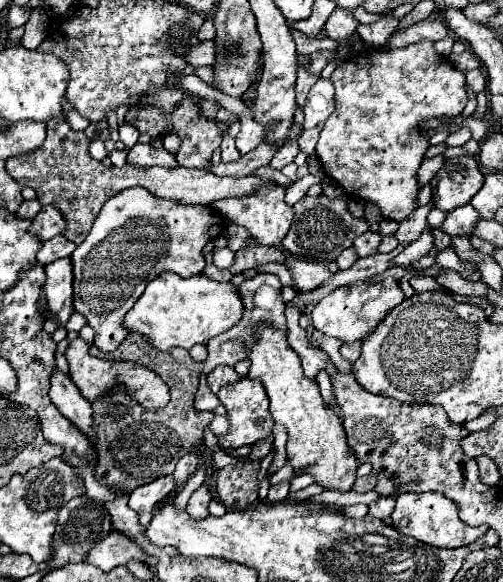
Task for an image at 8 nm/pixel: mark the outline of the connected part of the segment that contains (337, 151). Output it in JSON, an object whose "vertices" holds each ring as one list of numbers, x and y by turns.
{"vertices":[[423,39,399,49,369,49,337,65,331,75,331,83,335,85,335,111,329,115,325,127,321,129,317,157,321,159,321,165,325,167,323,171,329,179,339,183,349,195,377,205,385,219,401,221,417,207,417,169,429,147,429,139,419,135,419,123,423,119,441,115,457,117,469,101,465,91,465,75,457,71,447,59,443,59,433,45,435,43,431,39]]}

